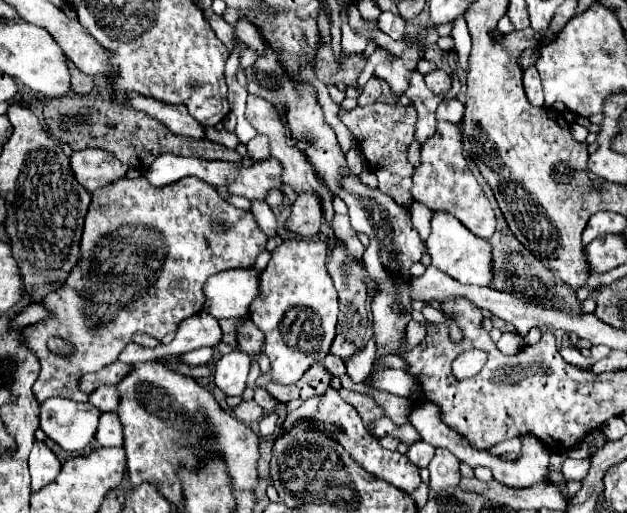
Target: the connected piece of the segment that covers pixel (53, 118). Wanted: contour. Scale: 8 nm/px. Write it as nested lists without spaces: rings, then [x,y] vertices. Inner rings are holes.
[[[66,96],[58,100],[46,100],[44,118],[50,136],[70,144],[72,150],[102,148],[112,152],[120,162],[128,164],[130,168],[146,168],[154,162],[158,154],[164,152],[192,156],[192,138],[176,136],[160,122],[146,118],[146,114],[126,110],[124,106],[118,106],[108,98]]]

